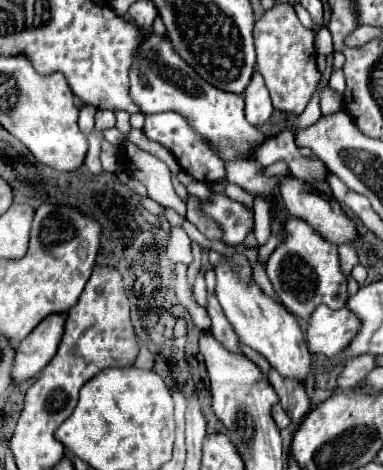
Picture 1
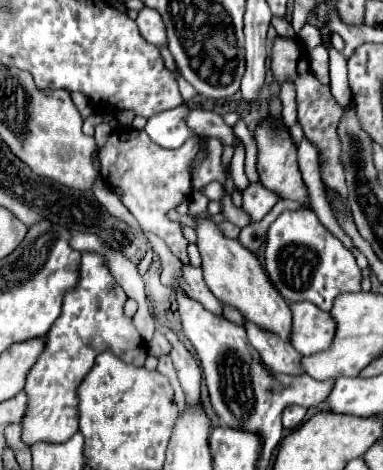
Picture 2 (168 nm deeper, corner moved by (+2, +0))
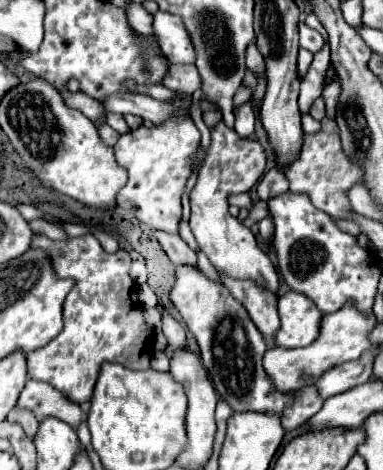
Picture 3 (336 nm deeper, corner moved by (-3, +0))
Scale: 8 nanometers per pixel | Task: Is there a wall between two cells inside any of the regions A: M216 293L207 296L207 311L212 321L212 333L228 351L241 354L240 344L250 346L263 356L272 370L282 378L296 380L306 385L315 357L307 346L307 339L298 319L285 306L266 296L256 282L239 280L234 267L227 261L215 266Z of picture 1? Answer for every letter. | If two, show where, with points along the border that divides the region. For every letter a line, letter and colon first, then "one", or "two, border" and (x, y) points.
A: two, border (215, 295), (222, 313), (239, 341)

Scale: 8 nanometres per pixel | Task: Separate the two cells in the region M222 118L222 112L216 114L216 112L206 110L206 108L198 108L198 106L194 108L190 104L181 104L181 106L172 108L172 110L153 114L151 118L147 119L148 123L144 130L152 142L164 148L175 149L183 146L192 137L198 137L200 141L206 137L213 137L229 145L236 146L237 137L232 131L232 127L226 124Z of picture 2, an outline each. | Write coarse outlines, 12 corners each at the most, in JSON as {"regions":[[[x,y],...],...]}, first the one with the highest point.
{"regions":[[[190,104],[158,112],[144,130],[164,148],[197,137],[184,122]],[[190,105],[184,122],[198,140],[236,146],[232,127],[206,108]]]}

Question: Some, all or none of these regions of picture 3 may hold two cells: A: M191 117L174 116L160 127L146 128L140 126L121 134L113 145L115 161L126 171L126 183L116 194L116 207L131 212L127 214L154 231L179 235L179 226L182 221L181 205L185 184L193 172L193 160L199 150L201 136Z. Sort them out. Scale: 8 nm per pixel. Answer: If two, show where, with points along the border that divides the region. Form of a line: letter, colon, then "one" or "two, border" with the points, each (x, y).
A: one

